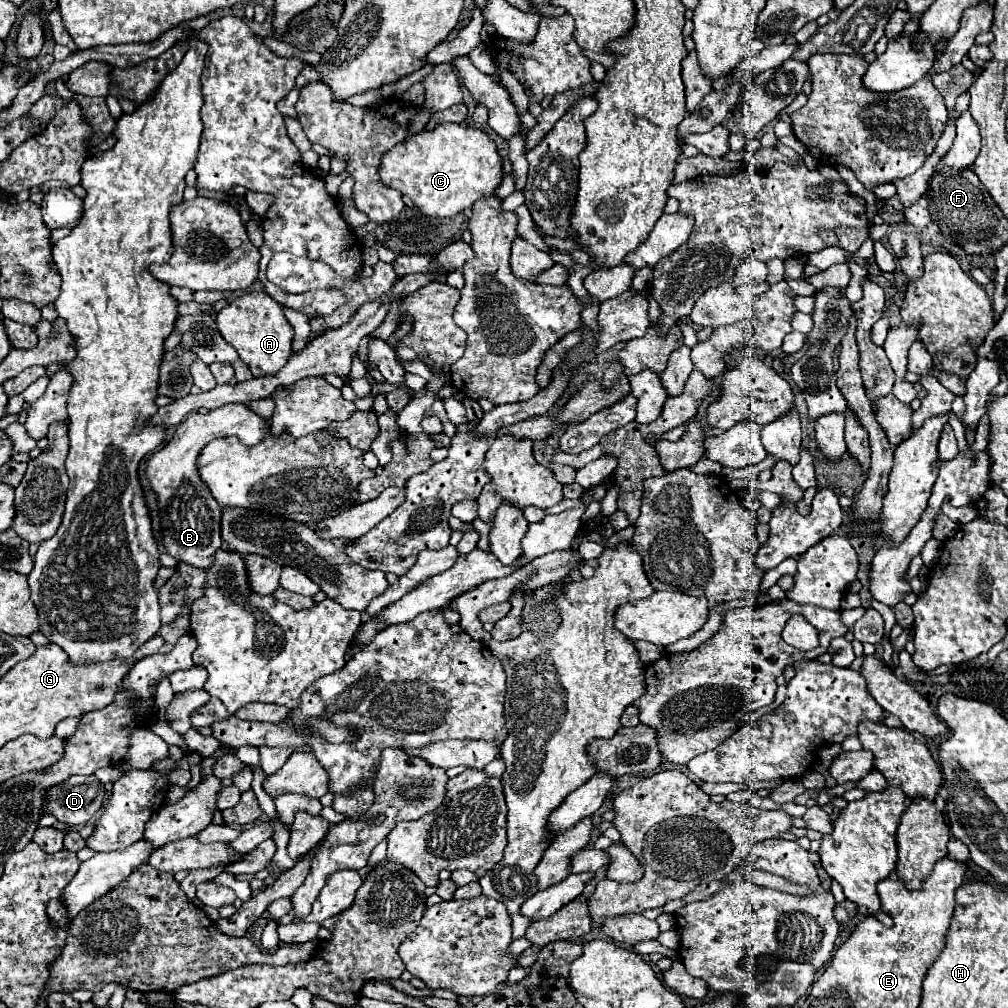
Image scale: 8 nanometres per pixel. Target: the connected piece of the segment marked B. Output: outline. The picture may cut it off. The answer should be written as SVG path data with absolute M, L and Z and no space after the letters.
M225 404L199 418L191 414L177 426L173 438L149 458L147 478L151 482L151 488L157 492L161 508L161 544L179 562L187 562L191 566L207 570L207 566L215 562L215 550L219 550L223 544L219 530L221 506L215 502L215 498L211 498L211 490L203 486L203 480L197 472L197 458L203 446L207 446L207 442L215 438L225 436L237 436L243 444L255 446L265 438L265 434L269 432L267 428L267 420L253 414L245 404Z

